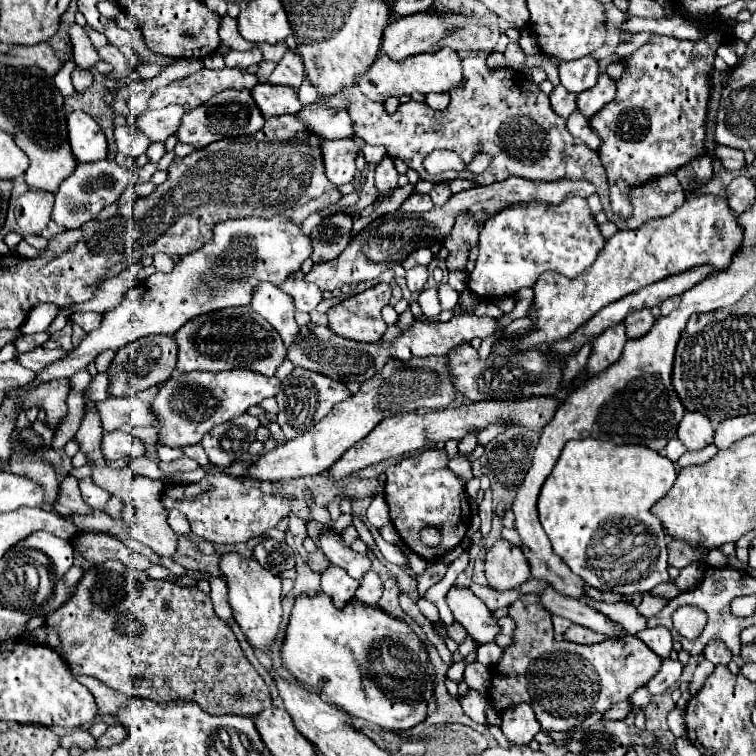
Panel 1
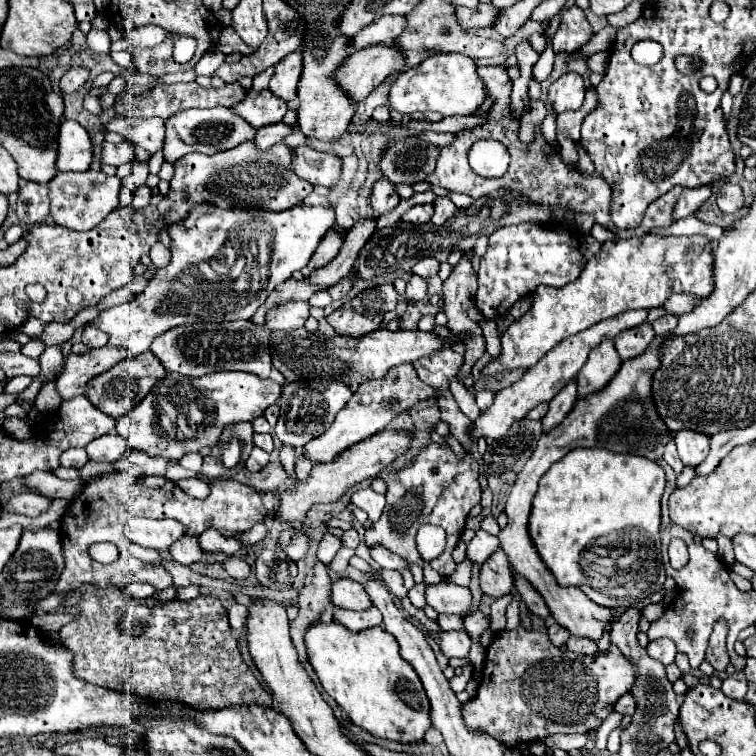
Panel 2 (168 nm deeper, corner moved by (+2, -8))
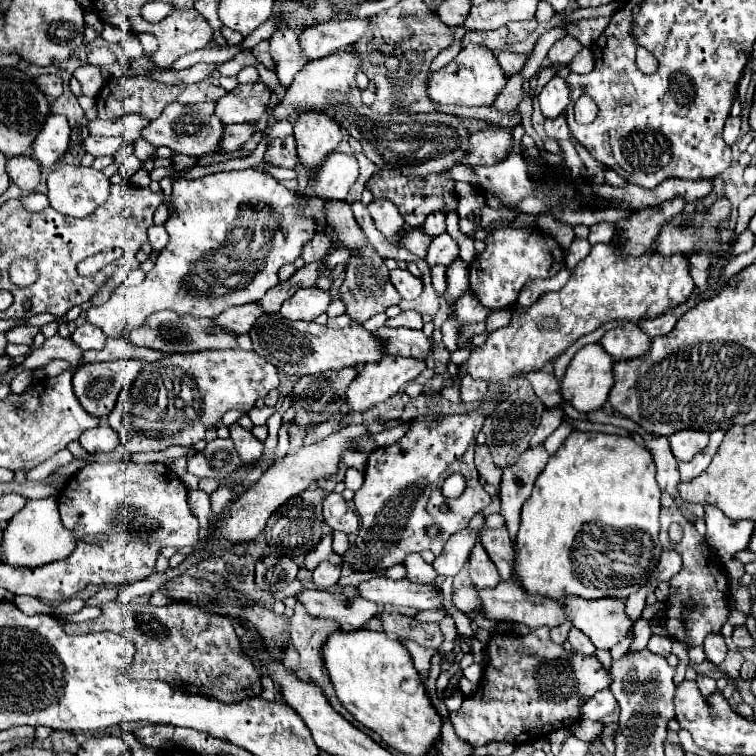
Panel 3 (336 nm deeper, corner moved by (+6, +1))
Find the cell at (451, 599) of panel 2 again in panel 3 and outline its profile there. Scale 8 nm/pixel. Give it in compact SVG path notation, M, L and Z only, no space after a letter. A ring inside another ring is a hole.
M412 553L410 557L406 557L404 565L408 569L408 579L410 581L424 583L424 585L436 585L436 581L438 581L436 569L430 563L426 563L418 553Z

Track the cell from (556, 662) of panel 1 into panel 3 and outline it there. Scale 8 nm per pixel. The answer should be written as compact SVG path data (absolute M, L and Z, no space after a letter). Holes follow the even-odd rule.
M538 627L532 629L528 635L512 635L512 633L492 633L490 641L486 643L488 663L484 663L484 679L474 695L466 697L462 707L450 713L450 721L464 741L472 743L474 747L486 745L488 741L508 741L512 745L532 743L538 737L550 735L552 731L572 727L580 721L582 705L594 697L602 689L610 689L612 675L610 671L598 661L596 655L580 655L574 651L566 651L562 645L554 645L550 641L550 629Z

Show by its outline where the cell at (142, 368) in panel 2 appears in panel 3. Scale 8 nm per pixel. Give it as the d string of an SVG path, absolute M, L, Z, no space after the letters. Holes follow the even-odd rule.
M138 359L82 365L74 371L74 393L86 411L106 417L114 409L120 391L134 383L142 367L144 361Z

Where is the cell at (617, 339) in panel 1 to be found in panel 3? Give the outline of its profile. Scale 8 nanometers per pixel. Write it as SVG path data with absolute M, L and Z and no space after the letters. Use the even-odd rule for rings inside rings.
M600 343L584 345L572 357L572 361L566 369L566 375L562 379L562 397L564 397L564 401L568 401L574 409L578 409L582 413L588 413L588 411L594 411L594 409L602 407L608 401L608 393L614 385L612 365L614 365L614 359L602 349Z

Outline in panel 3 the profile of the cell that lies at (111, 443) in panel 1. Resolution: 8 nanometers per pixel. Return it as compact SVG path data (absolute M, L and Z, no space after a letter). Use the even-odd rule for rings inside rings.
M102 423L82 433L80 443L88 453L100 453L100 451L112 451L120 441L118 441L118 433L114 433L114 429Z

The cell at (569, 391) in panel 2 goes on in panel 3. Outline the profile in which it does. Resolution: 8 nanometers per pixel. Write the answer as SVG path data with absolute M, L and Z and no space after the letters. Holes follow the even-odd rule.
M560 405L546 409L544 415L542 415L542 419L540 419L540 425L538 425L538 429L536 429L536 433L534 433L534 437L532 437L530 443L532 443L532 445L544 443L546 437L558 429L558 425L562 423L564 415L566 415L566 413L564 413L564 409L562 409Z

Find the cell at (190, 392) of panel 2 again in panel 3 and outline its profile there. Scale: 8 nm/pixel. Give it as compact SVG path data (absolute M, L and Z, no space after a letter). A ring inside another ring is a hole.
M222 349L170 355L162 361L146 363L138 381L120 393L114 411L108 415L108 423L118 431L128 453L164 451L172 445L190 447L204 439L204 433L228 409L248 413L260 397L278 389L278 383L276 367L254 351Z

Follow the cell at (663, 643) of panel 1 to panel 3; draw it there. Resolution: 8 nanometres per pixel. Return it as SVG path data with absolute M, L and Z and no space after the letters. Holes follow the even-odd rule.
M652 635L650 641L648 641L648 651L658 653L662 657L670 655L670 647L672 647L672 641L668 637L664 637L664 635Z

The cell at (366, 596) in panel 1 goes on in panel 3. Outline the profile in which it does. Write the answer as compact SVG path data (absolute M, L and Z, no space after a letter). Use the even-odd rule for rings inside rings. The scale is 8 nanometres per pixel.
M304 589L296 597L316 617L334 619L346 629L360 629L378 613L378 605L372 601L366 601L362 597L344 597L342 593Z

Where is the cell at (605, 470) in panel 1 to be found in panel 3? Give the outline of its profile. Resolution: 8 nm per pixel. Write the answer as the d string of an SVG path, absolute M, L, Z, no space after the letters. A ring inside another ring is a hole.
M572 431L560 449L550 455L534 483L530 499L522 507L514 575L528 593L546 595L550 599L562 599L566 595L584 599L626 599L646 585L660 561L658 513L660 487L656 483L656 463L648 449L620 435Z

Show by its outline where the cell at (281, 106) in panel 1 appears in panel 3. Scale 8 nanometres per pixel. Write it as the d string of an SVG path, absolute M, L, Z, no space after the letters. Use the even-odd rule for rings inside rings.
M262 83L238 85L226 97L216 103L216 113L222 123L244 123L258 121L268 111L270 89Z

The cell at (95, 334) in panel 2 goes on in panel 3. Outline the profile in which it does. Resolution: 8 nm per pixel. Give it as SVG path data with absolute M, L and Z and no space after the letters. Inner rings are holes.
M84 323L72 333L72 341L80 349L102 349L102 345L106 343L106 335L102 335L102 331L96 325Z

